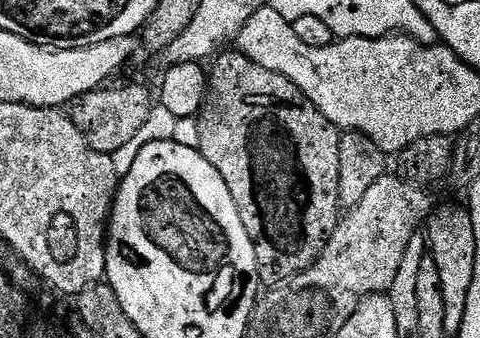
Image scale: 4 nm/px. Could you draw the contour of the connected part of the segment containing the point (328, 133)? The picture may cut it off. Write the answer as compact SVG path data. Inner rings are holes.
M224 50L211 61L208 72L208 93L204 96L204 106L198 113L198 138L200 139L199 150L222 174L222 182L226 182L226 187L230 190L230 198L234 198L234 206L238 206L238 215L242 218L242 226L246 226L246 234L250 234L250 242L254 242L254 254L260 267L260 278L265 285L275 286L283 284L286 280L293 280L298 274L302 274L322 254L322 250L330 242L334 230L340 224L342 209L338 198L338 146L340 145L341 129L333 126L332 123L321 114L306 98L294 82L287 80L282 74L274 70L266 70L266 66L258 66L250 58L246 58L239 50Z

